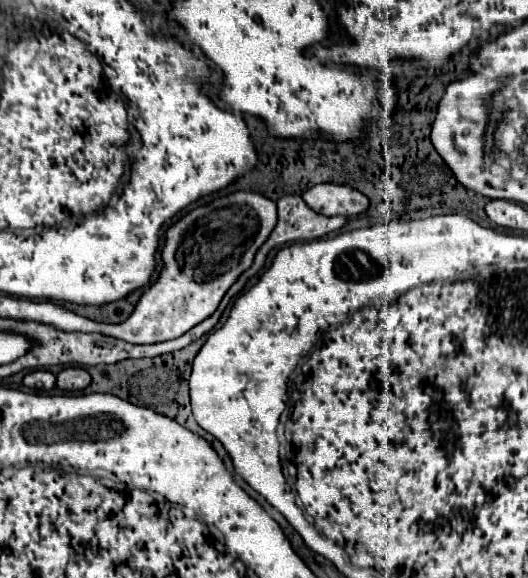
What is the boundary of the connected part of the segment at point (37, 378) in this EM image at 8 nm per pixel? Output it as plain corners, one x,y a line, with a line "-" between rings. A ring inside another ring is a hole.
33,370
23,378
27,388
35,390
51,390
55,386
55,376
49,370

